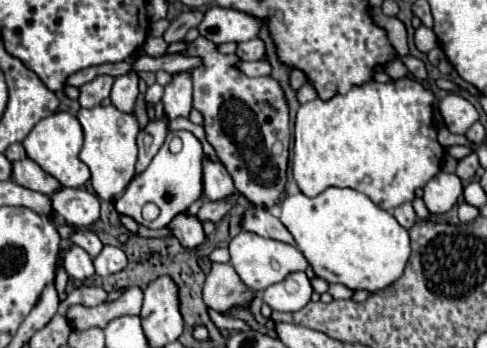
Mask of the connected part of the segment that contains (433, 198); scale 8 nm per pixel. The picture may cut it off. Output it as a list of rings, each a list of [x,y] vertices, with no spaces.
[[[439,173],[423,187],[423,201],[429,213],[447,213],[463,193],[463,183],[457,175]]]

